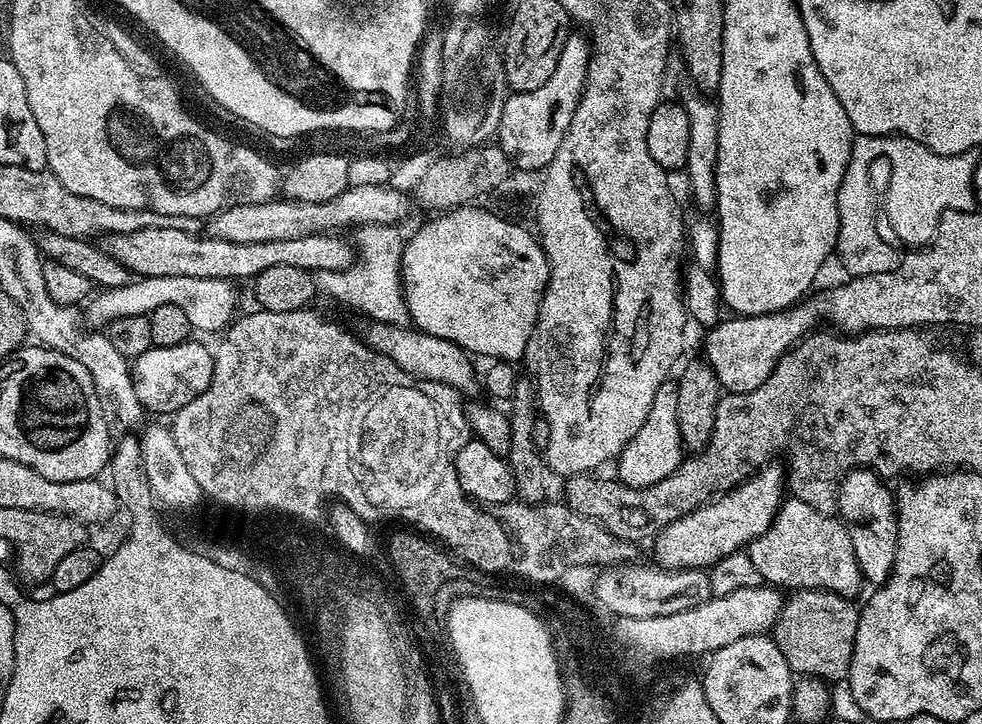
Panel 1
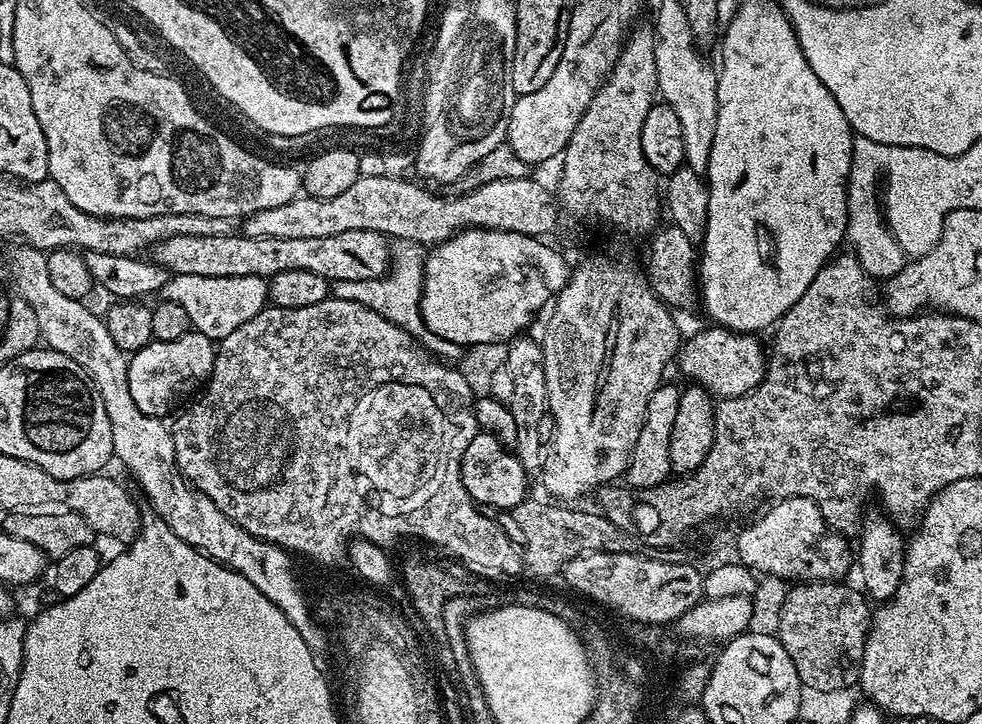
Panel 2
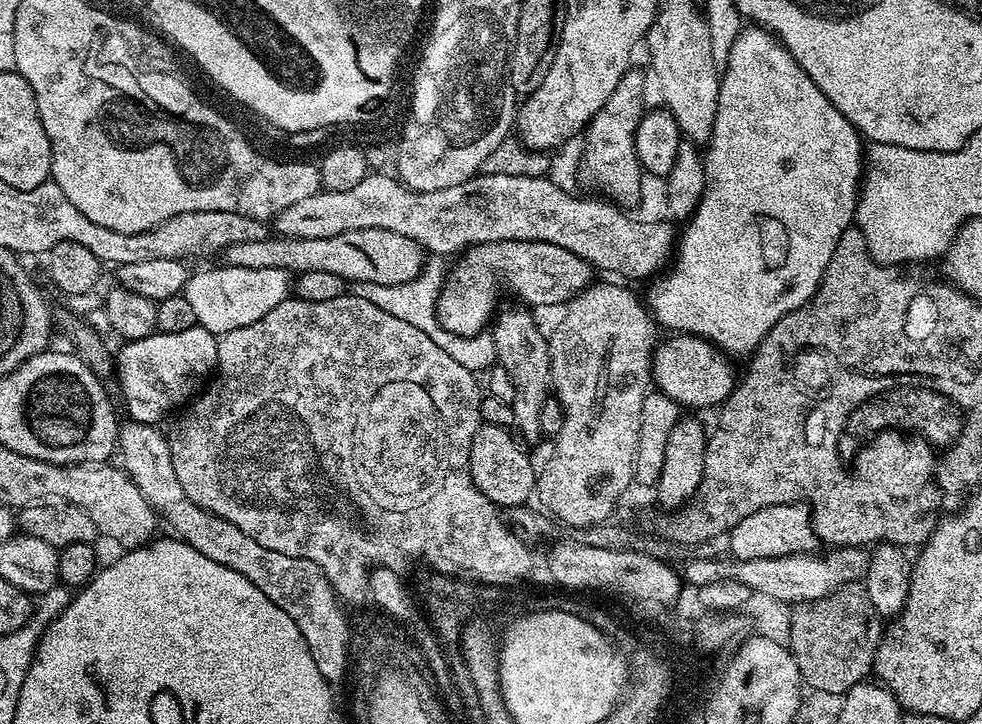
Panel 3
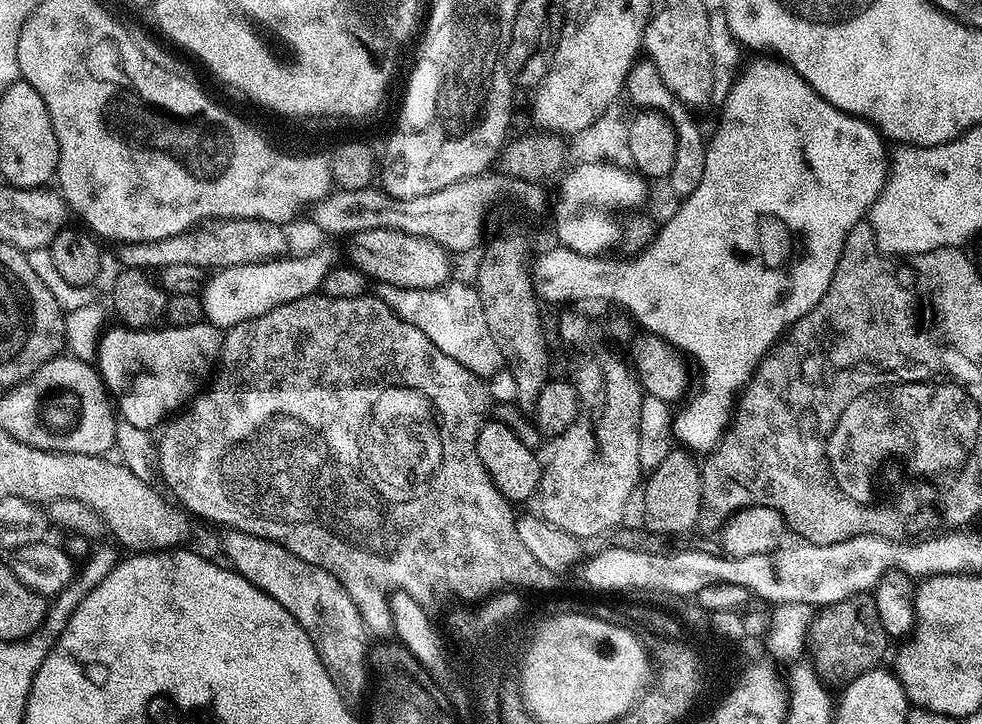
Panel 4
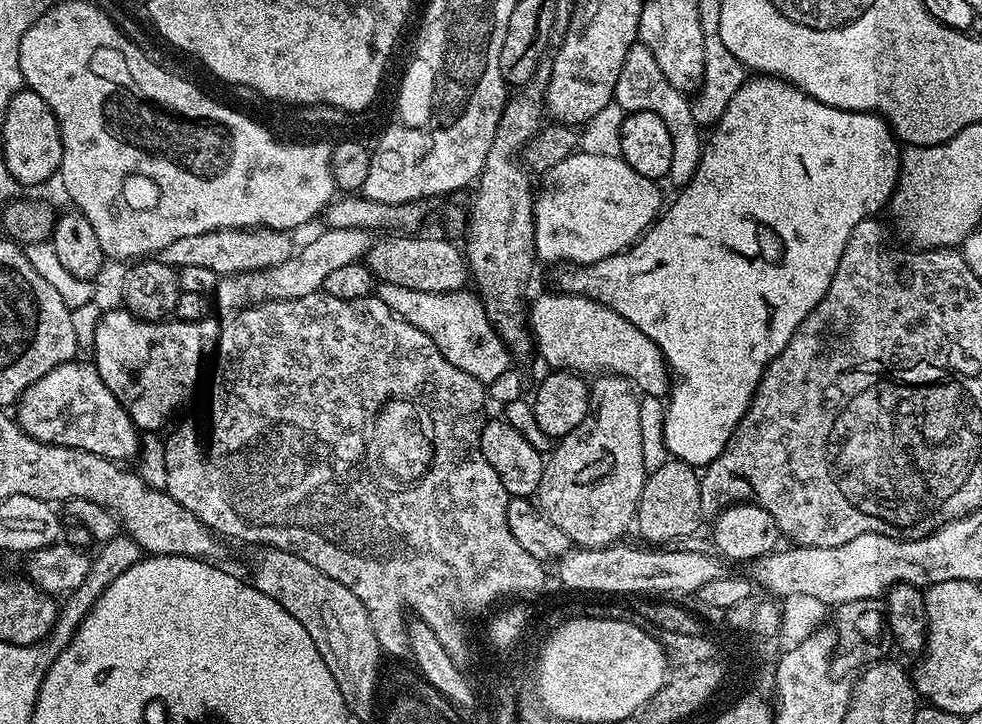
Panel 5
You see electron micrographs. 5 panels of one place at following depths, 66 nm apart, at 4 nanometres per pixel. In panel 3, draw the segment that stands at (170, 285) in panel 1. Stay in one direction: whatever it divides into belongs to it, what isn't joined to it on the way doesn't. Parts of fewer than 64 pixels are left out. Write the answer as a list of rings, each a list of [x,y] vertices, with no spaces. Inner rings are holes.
[[[219,267],[204,268],[201,272],[193,271],[189,275],[182,293],[194,308],[194,318],[197,325],[215,332],[217,337],[226,335],[230,330],[239,330],[242,326],[250,326],[250,322],[258,322],[258,318],[270,314],[270,310],[274,310],[274,306],[289,299],[290,273],[286,270],[246,270],[245,268]]]

